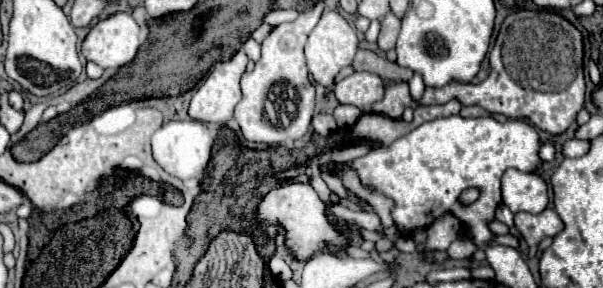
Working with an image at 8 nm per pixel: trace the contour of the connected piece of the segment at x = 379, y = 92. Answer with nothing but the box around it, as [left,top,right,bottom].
[334,73,384,111]

